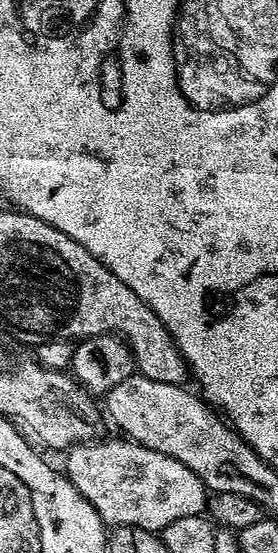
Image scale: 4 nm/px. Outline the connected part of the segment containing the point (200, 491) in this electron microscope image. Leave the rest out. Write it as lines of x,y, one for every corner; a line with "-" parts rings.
117,438
121,440
105,440
102,444
98,442
90,442
88,444
75,444
68,449
63,465
63,471
69,477
69,481
75,486
75,490
79,490
79,494
83,494
83,498
87,498
87,502
91,502
91,506
95,506
95,510
99,514
99,518
106,526
131,526
132,528
142,528
148,532
161,533
168,524
175,522
175,518
187,518
188,516
199,516
206,511
207,508
207,489
205,483
191,470
187,470
187,466
183,466
183,462
179,462
175,458
171,458
167,454
159,454
155,450
151,450
142,444
134,444
128,438

